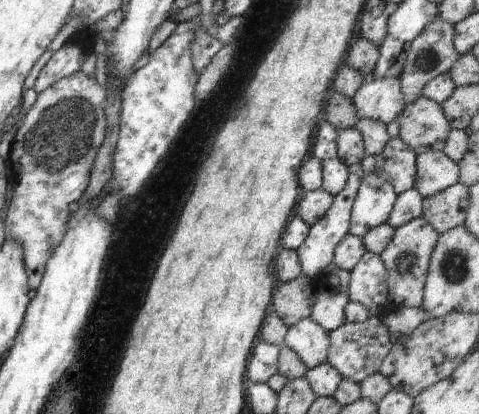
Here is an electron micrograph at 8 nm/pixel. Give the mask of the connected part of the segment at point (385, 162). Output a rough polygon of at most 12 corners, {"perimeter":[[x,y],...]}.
{"perimeter":[[400,136],[376,156],[375,173],[397,194],[415,187],[416,155]]}

